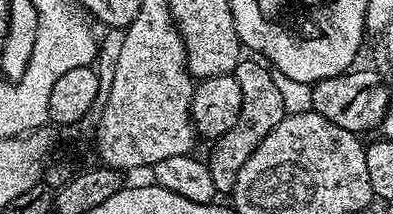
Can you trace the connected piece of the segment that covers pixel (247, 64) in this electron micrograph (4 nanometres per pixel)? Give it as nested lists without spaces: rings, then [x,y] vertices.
[[[241,59],[234,75],[242,90],[242,110],[238,113],[238,122],[234,122],[234,126],[230,126],[226,134],[211,141],[212,153],[206,156],[208,169],[214,177],[214,186],[220,194],[231,193],[234,182],[238,178],[238,170],[246,166],[246,158],[250,158],[250,154],[258,150],[262,138],[266,138],[266,134],[270,134],[270,130],[274,130],[274,126],[278,126],[278,122],[282,122],[286,115],[284,92],[276,85],[277,77],[259,59]]]

